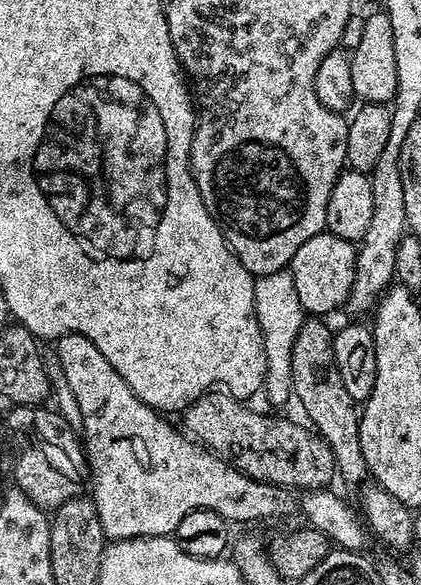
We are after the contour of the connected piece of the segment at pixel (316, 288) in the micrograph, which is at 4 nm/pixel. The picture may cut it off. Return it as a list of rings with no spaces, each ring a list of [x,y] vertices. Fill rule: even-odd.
[[[327,232],[310,236],[310,240],[306,240],[298,252],[294,252],[290,269],[294,276],[294,289],[298,292],[305,315],[329,316],[347,303],[354,284],[356,252],[357,247],[353,243]]]

